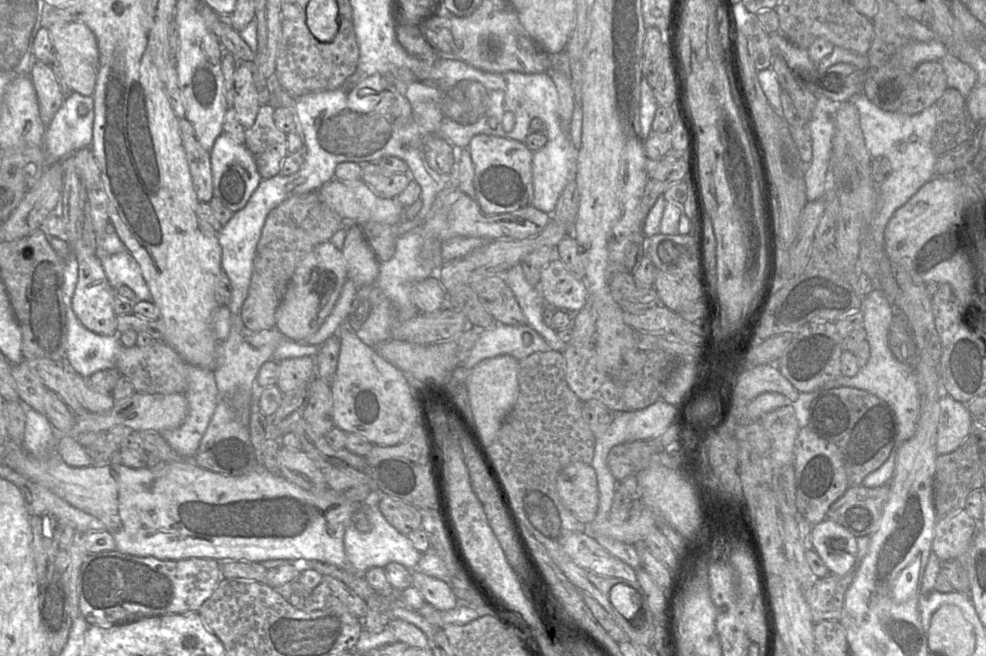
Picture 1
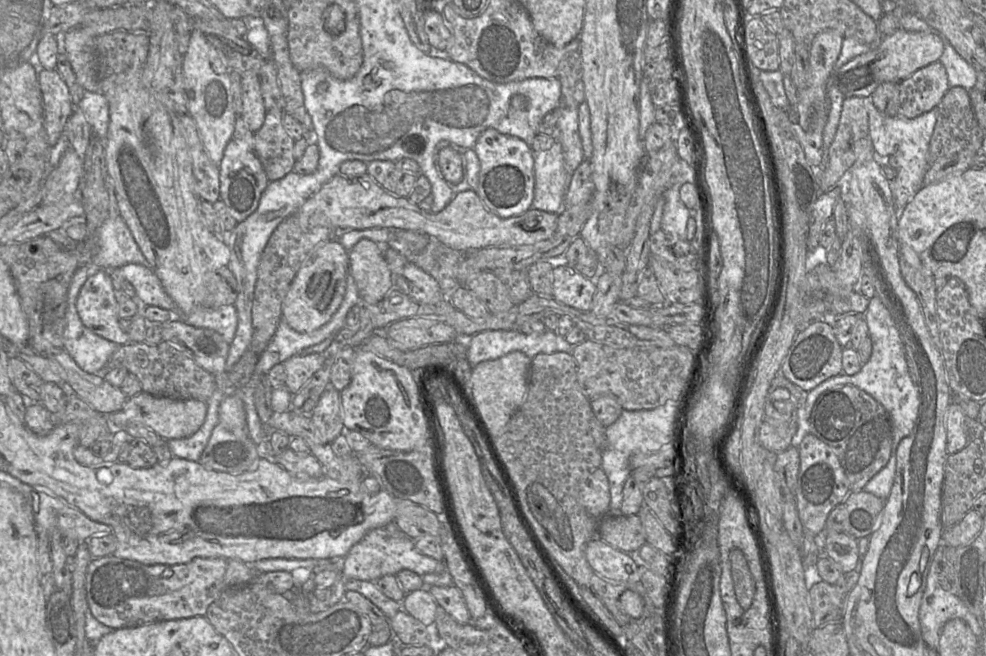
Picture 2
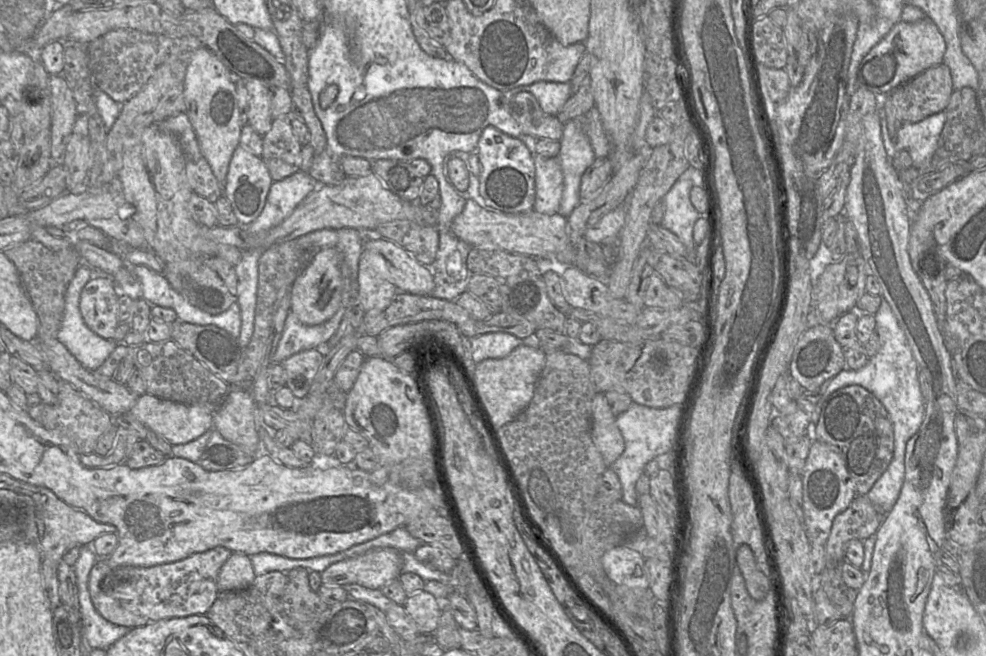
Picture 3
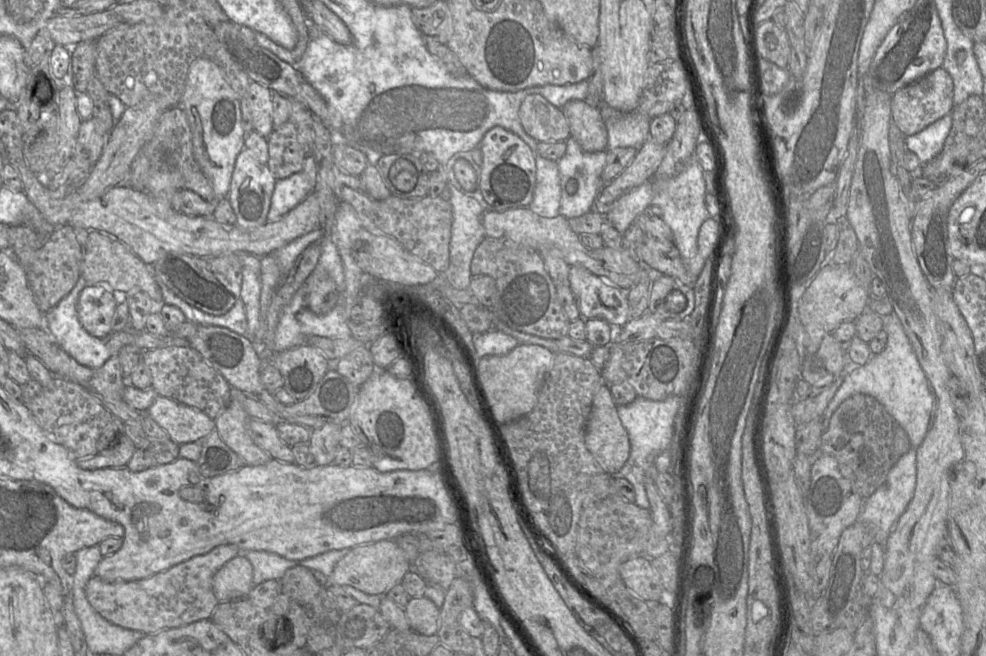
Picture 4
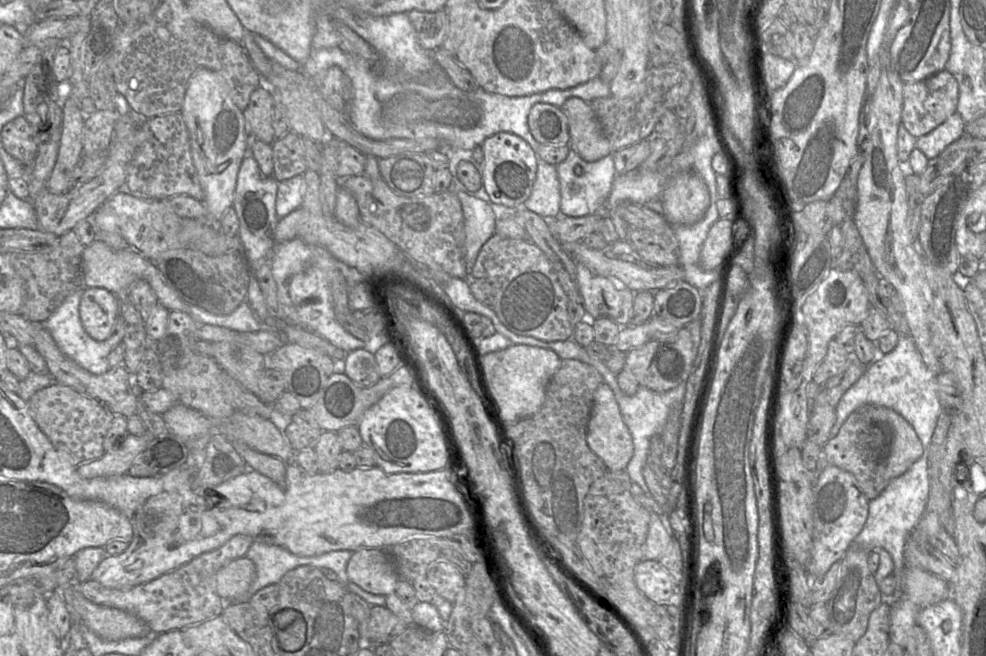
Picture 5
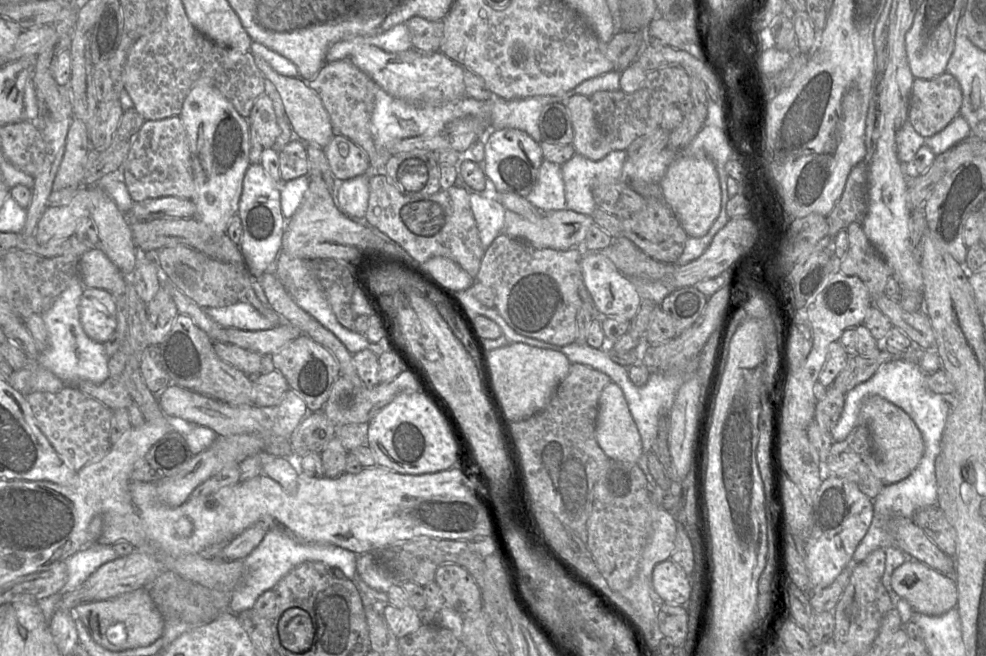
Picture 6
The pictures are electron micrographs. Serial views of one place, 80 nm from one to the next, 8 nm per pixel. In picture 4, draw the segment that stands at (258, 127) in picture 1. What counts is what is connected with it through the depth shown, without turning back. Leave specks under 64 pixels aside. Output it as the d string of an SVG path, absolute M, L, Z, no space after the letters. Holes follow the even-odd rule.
M288 120L278 128L273 129L267 138L267 144L267 166L275 180L302 172L306 155L298 141L295 123Z

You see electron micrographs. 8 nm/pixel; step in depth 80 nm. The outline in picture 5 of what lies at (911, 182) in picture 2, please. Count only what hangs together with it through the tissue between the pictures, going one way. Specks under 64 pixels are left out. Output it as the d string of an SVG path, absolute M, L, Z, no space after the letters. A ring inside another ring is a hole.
M955 112L931 132L918 137L915 148L921 150L929 160L935 158L964 135L965 125L961 116Z

